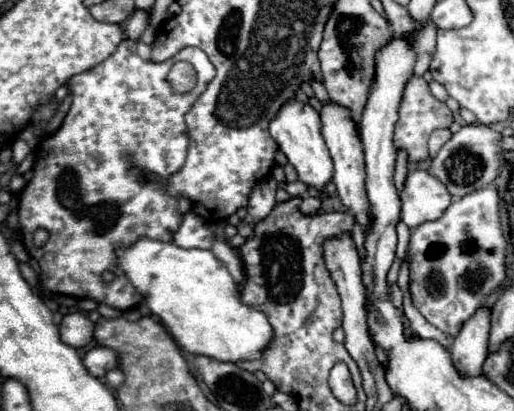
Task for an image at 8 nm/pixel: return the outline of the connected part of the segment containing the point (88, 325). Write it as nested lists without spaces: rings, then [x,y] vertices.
[[[67,313],[59,325],[61,339],[71,347],[85,347],[93,341],[93,323],[83,313]]]

